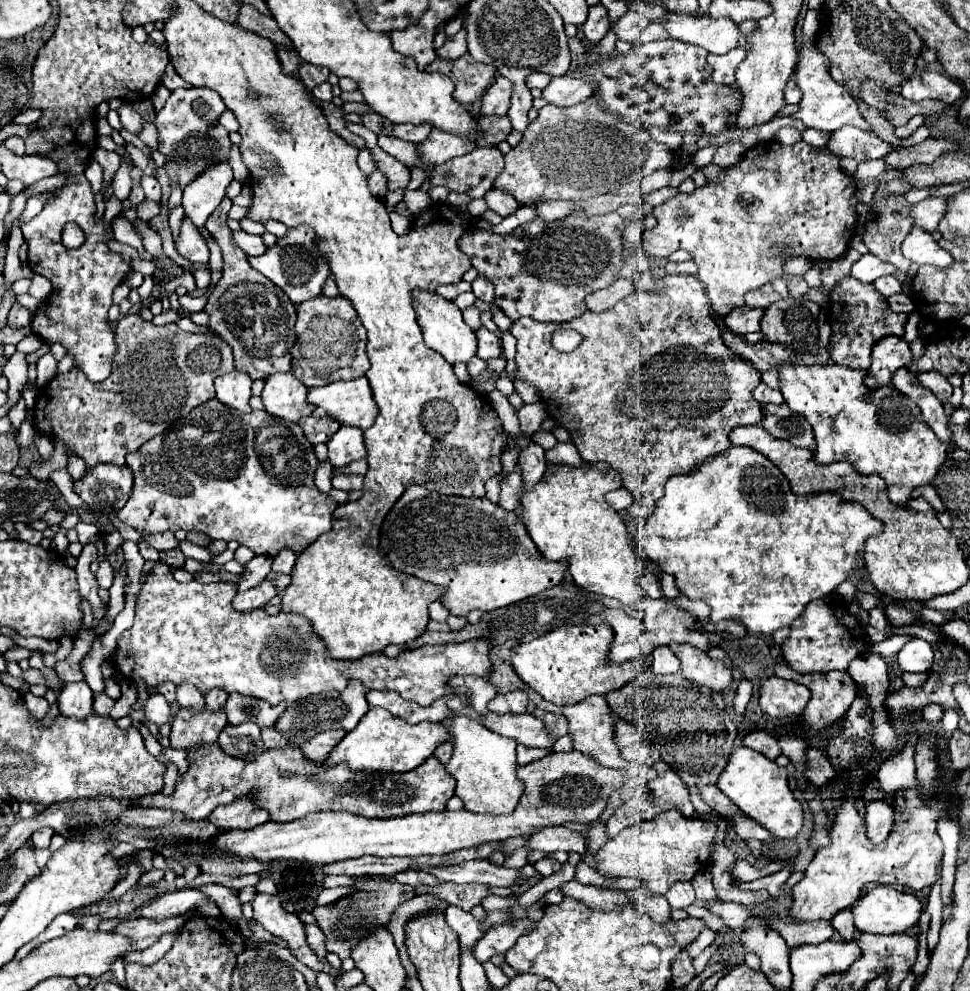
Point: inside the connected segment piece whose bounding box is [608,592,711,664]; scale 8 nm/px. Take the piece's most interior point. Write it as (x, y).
(678, 625)

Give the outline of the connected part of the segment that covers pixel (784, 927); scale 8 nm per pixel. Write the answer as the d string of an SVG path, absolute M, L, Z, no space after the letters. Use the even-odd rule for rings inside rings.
M766 916L766 924L784 936L786 944L790 948L802 946L802 944L820 944L834 936L832 922L828 920L816 920L816 922L790 922L780 920L776 916Z

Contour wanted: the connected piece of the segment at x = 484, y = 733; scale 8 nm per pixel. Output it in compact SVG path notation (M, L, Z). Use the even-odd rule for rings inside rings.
M450 716L448 718L448 734L454 744L452 758L446 764L446 772L456 780L456 796L464 802L464 808L476 814L508 814L516 808L518 796L522 796L522 782L516 778L516 742L504 738L488 728L480 726L474 718L468 716Z

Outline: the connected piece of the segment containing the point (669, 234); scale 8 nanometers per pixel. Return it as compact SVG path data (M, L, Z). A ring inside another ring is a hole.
M766 142L766 144L760 144L756 148L750 148L744 154L744 158L738 164L730 166L728 170L724 170L724 174L726 174L726 180L720 186L706 184L704 188L696 188L692 194L676 194L668 202L656 206L652 214L656 216L658 226L654 230L650 230L650 232L644 230L644 234L642 234L644 252L648 256L668 258L676 250L686 250L686 252L692 254L692 260L698 264L698 280L704 284L706 294L710 298L710 306L712 306L716 316L726 316L730 310L744 306L744 294L746 292L750 292L754 288L760 288L760 286L768 284L768 282L772 282L774 278L780 278L784 274L784 262L788 262L790 258L802 256L802 258L808 258L808 260L836 260L846 252L848 242L854 236L854 228L856 228L856 212L854 212L854 208L850 204L850 198L856 192L856 182L854 182L852 176L842 172L842 168L838 164L838 156L828 154L822 148L812 148L806 142L798 142L794 146L786 146L786 144L780 144L780 142Z

